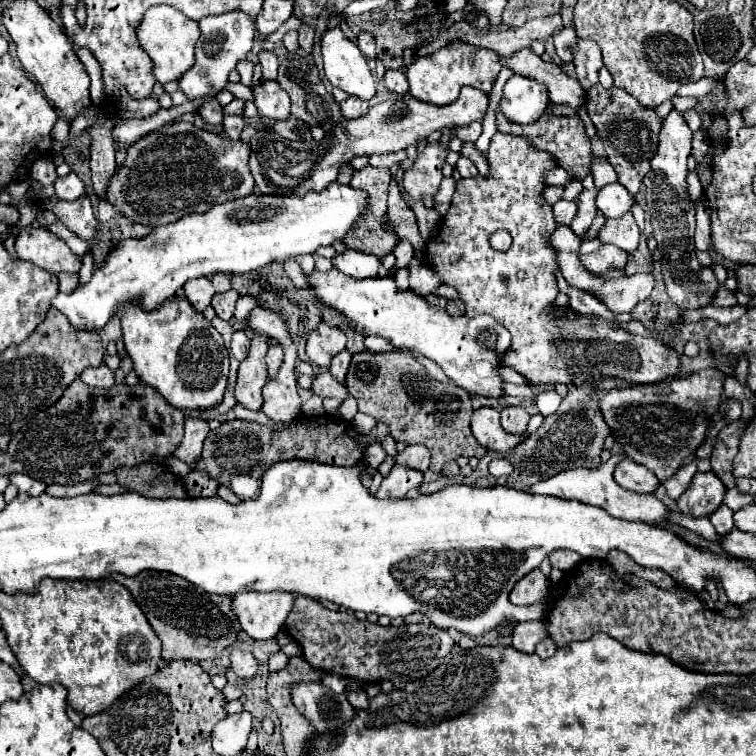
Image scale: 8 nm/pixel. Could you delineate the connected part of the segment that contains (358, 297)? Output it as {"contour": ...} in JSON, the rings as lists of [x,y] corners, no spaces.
{"contour":[[[337,269],[327,273],[313,271],[307,277],[317,297],[337,309],[345,317],[345,323],[355,327],[359,333],[381,335],[395,347],[417,349],[421,355],[435,361],[451,381],[467,391],[477,391],[479,395],[489,397],[503,395],[503,381],[499,379],[497,367],[501,353],[509,347],[509,331],[499,321],[493,321],[493,317],[481,315],[467,319],[463,315],[453,317],[447,311],[431,309],[425,299],[411,289],[397,291],[391,277],[353,279]]]}

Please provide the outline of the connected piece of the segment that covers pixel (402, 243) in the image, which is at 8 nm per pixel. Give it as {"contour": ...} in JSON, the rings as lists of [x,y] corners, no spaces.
{"contour":[[[402,239],[396,245],[397,248],[394,249],[393,253],[396,257],[395,268],[390,271],[390,275],[394,277],[396,272],[408,265],[414,256],[414,248],[406,239]]]}

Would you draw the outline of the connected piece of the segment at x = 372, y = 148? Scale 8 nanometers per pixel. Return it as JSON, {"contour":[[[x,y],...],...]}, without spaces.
{"contour":[[[463,87],[461,95],[451,105],[429,105],[417,101],[405,93],[395,99],[387,99],[373,105],[363,117],[341,119],[321,141],[289,141],[275,131],[257,129],[249,141],[251,157],[249,169],[255,177],[259,193],[293,193],[301,195],[309,189],[325,189],[337,179],[339,167],[347,165],[353,157],[371,157],[375,153],[395,153],[425,141],[433,131],[441,131],[451,125],[469,125],[483,121],[487,111],[487,93],[475,87]]]}

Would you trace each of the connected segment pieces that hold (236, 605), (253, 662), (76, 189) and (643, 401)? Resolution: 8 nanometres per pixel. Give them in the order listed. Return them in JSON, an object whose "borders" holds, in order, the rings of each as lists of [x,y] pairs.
{"borders":[[[[239,593],[233,597],[233,611],[237,613],[243,631],[253,639],[273,639],[283,627],[295,603],[293,593]]],[[[233,651],[231,653],[231,671],[239,677],[253,677],[257,673],[257,659],[249,651]]],[[[69,173],[67,177],[59,177],[55,181],[55,195],[59,201],[75,201],[83,193],[85,193],[85,185],[75,173]]],[[[703,369],[703,371],[693,373],[687,379],[677,379],[675,377],[675,379],[665,379],[665,381],[659,381],[659,383],[651,383],[651,385],[611,389],[609,393],[605,393],[601,397],[599,407],[603,411],[605,423],[609,425],[615,439],[621,443],[627,457],[631,457],[635,463],[645,465],[663,483],[671,475],[675,475],[679,465],[687,457],[691,457],[697,451],[697,447],[705,441],[709,423],[705,421],[705,417],[699,411],[705,411],[709,417],[717,411],[717,407],[721,403],[721,391],[723,391],[721,381],[723,381],[723,373],[719,373],[715,369]]]]}

